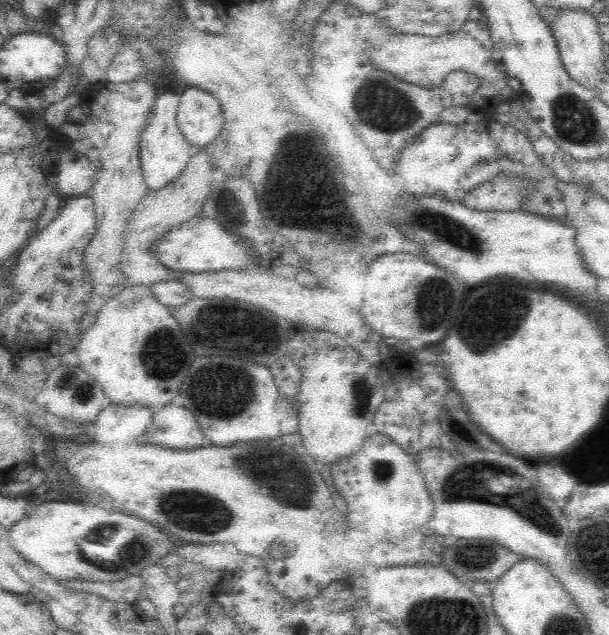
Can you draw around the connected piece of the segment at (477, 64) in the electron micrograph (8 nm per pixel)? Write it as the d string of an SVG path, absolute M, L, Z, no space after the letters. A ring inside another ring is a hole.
M478 17L471 18L458 33L440 35L440 37L422 37L422 35L394 35L394 41L388 43L376 55L368 55L374 65L384 71L390 71L398 79L426 88L437 88L443 84L445 75L455 71L474 74L480 81L490 81L494 75L508 79L498 69L486 69L492 61L492 41L486 22Z

